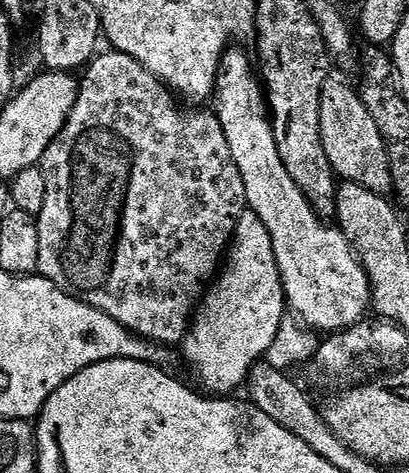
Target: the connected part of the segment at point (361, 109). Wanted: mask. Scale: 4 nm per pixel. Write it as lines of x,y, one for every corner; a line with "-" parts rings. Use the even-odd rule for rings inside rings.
336,79
326,81
319,103
319,127
323,151
327,151
333,172
341,181
359,183
359,187
367,187
367,191
382,195
392,190
393,180
385,140
379,127
375,127
375,119
371,119
371,111
367,111
360,92
354,86
352,89

